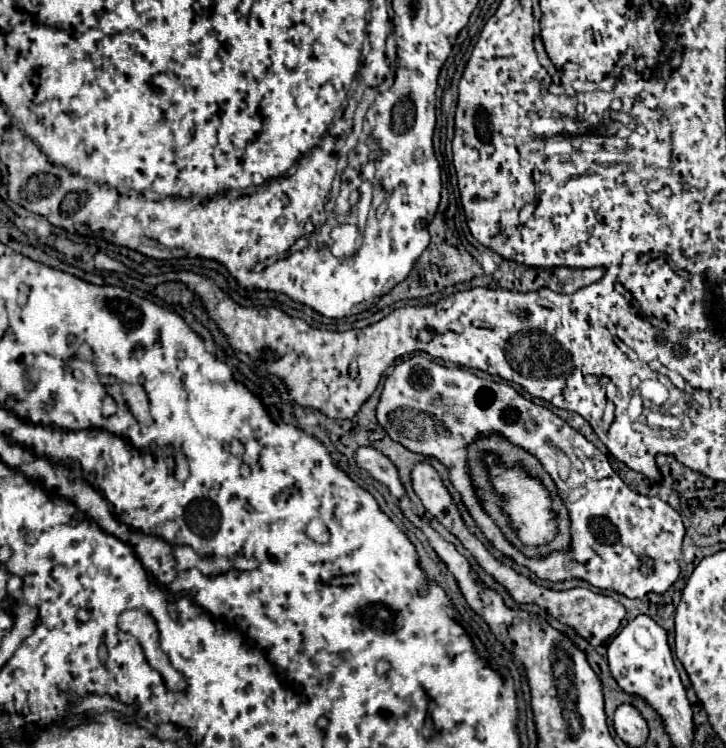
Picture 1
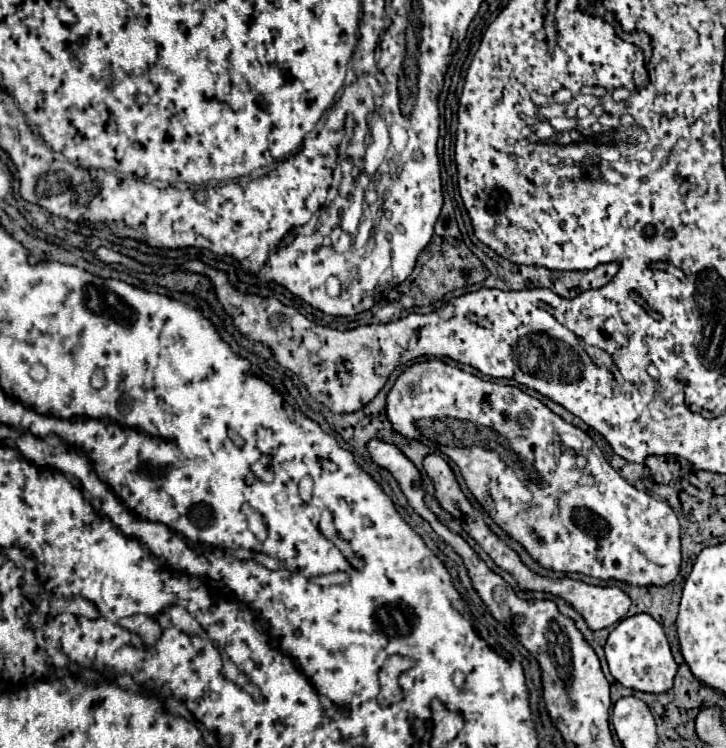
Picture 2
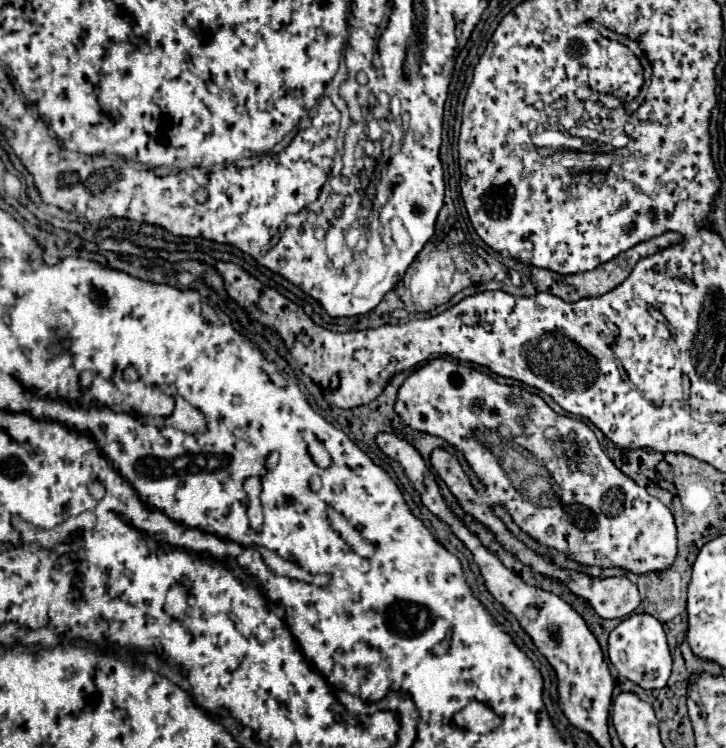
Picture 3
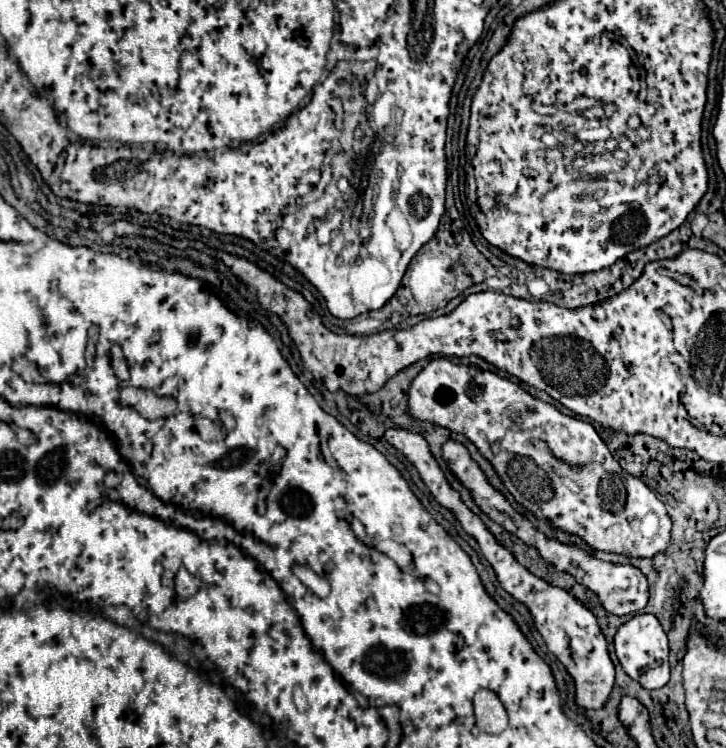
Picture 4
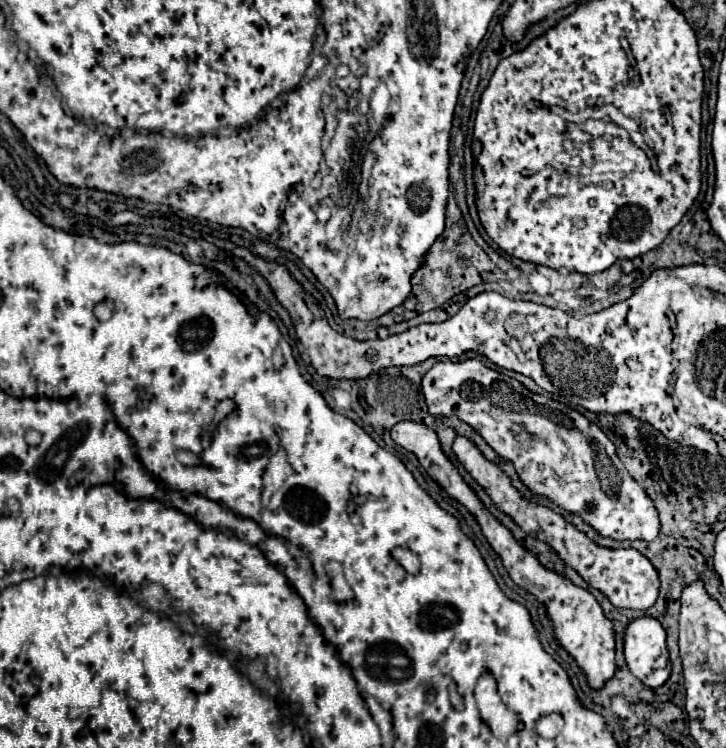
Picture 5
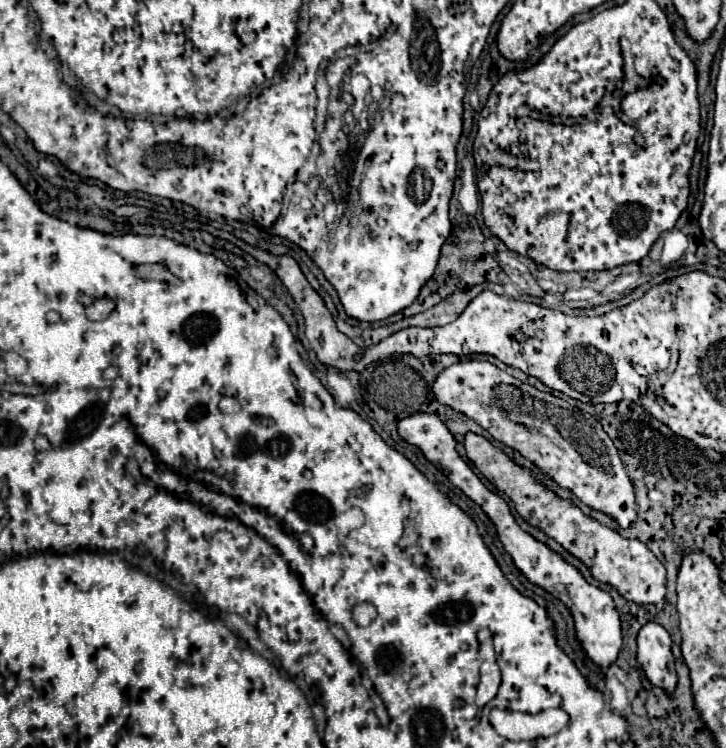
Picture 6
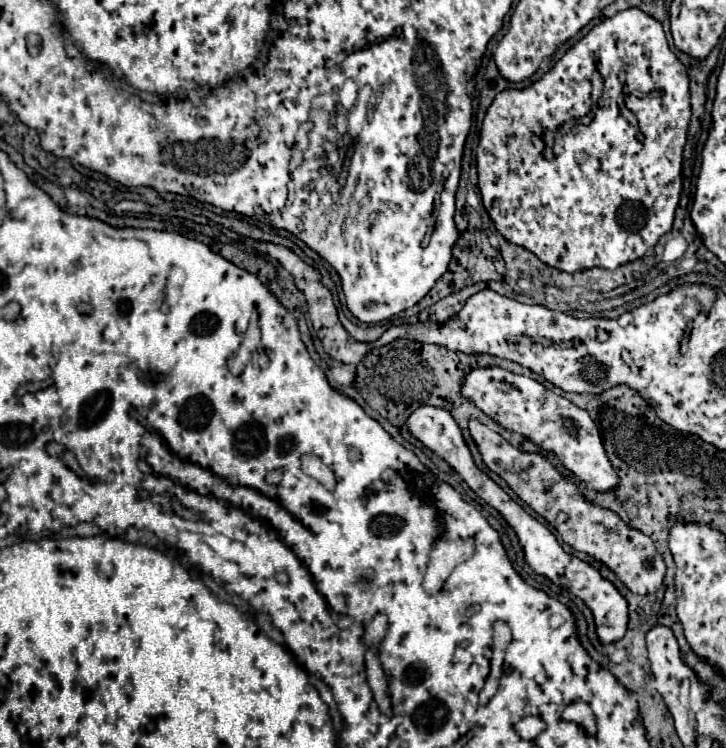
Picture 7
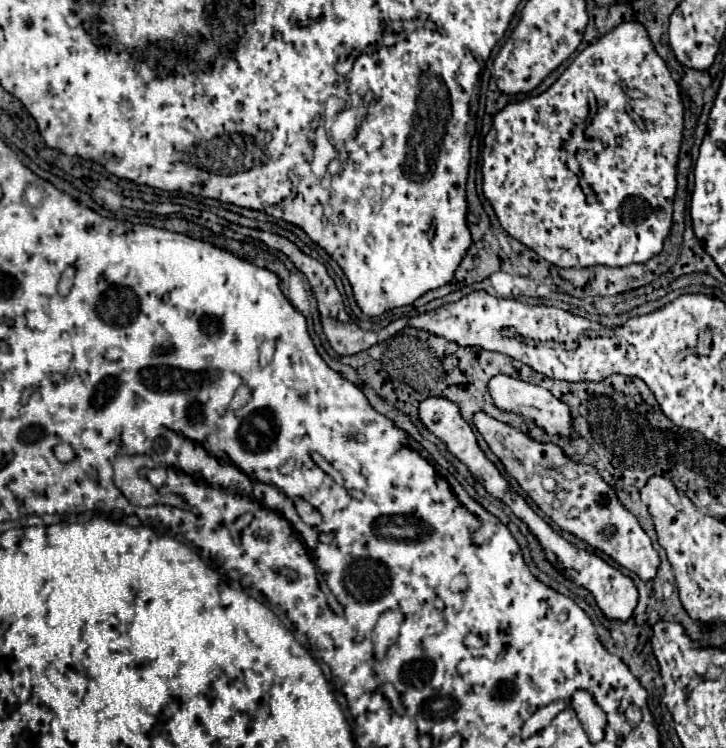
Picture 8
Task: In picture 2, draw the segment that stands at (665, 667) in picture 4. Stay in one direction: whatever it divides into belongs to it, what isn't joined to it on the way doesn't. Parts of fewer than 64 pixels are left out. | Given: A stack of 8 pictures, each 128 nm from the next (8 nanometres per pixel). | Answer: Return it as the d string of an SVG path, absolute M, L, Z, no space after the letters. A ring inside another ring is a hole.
M636 614L624 618L610 632L604 650L606 650L610 674L622 686L650 694L664 694L674 686L674 676L678 672L678 666L672 658L672 650L662 626L650 614Z

